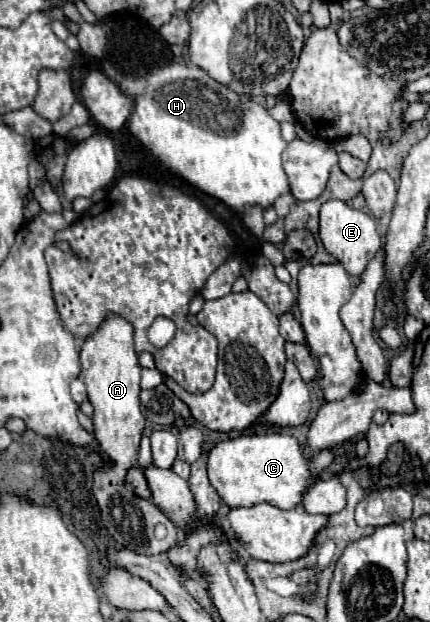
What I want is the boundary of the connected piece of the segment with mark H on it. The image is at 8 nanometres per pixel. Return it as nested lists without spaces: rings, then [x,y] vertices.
[[[169,64],[153,74],[145,90],[135,98],[135,108],[129,116],[129,130],[165,168],[185,178],[205,194],[223,200],[239,214],[245,214],[245,206],[261,206],[267,210],[279,196],[291,192],[289,178],[281,166],[281,154],[287,148],[287,142],[281,136],[281,124],[267,112],[265,106],[247,96],[239,96],[225,84],[215,82],[197,66]]]

